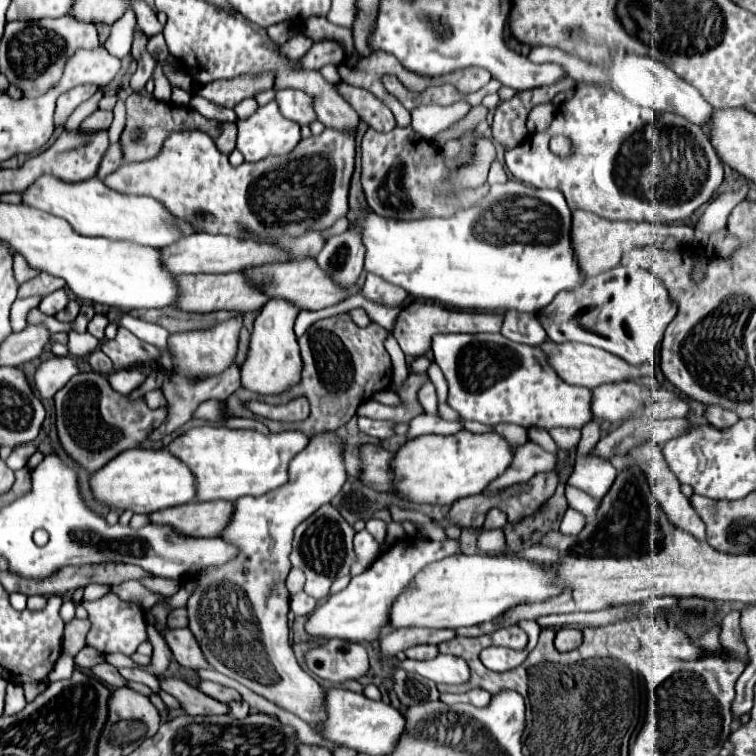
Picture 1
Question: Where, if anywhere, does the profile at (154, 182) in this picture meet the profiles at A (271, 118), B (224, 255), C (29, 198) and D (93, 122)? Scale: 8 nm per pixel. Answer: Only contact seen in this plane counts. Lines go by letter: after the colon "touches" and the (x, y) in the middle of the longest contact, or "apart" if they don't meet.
A: touches (275, 155)
B: touches (218, 233)
C: touches (138, 195)
D: apart

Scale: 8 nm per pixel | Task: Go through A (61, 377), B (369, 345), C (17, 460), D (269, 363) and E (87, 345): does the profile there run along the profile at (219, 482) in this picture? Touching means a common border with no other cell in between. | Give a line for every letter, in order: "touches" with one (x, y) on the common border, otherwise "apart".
A: apart
B: touches (305, 435)
C: apart
D: apart
E: apart

